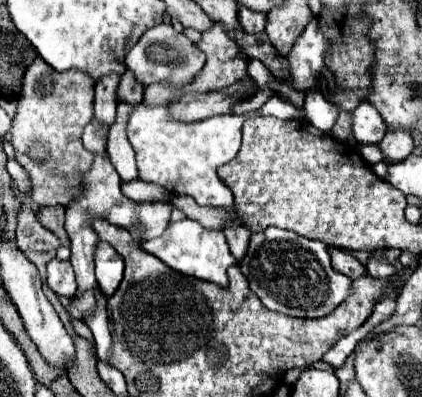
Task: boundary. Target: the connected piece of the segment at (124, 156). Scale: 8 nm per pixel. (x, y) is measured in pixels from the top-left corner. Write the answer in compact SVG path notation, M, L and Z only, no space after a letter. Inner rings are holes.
M129 103L117 105L117 117L109 129L109 139L107 139L109 159L122 181L129 181L138 175L135 153L125 135L125 123L127 123L127 117L131 115L131 109L133 109L133 105L129 105Z

